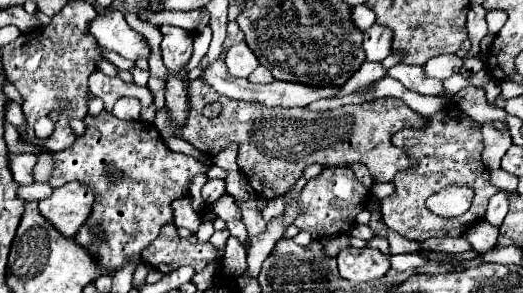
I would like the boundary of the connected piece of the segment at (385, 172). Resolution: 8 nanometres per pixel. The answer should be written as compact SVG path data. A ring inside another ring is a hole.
M203 79L189 85L189 117L183 127L171 123L167 109L157 111L153 125L165 137L181 137L195 145L205 155L217 155L227 143L237 143L237 165L247 177L253 191L265 199L275 199L291 189L301 177L303 169L313 163L337 167L347 163L363 163L373 181L391 181L399 171L399 153L391 145L391 135L403 127L423 127L425 119L407 107L401 99L383 97L363 105L343 105L327 111L309 111L307 107L263 107L261 103L247 103L219 95ZM211 101L223 105L223 113L215 119L203 117L203 107Z

